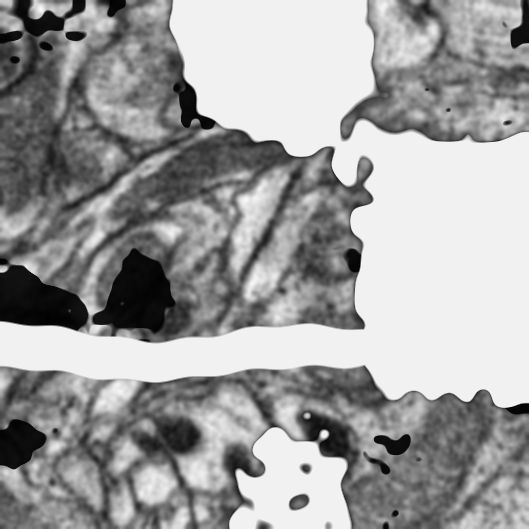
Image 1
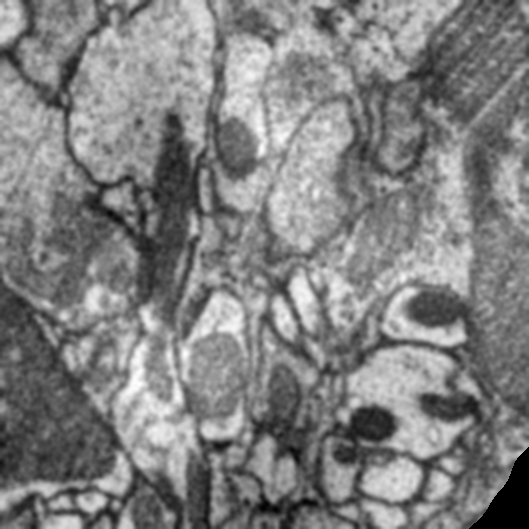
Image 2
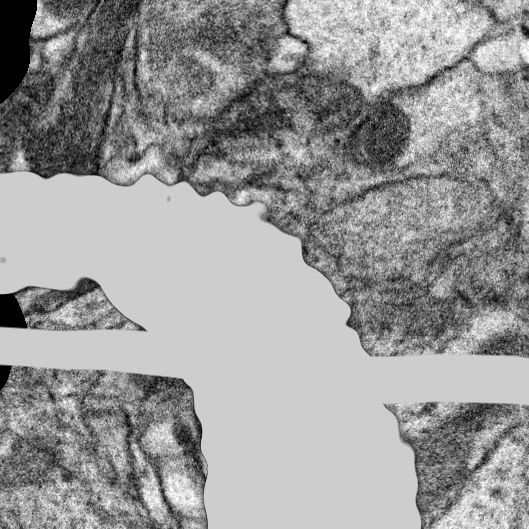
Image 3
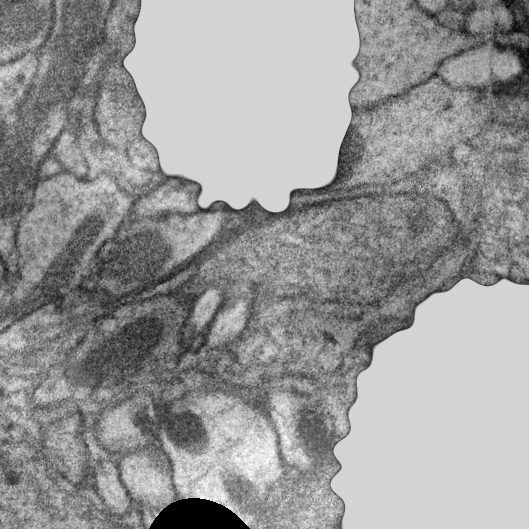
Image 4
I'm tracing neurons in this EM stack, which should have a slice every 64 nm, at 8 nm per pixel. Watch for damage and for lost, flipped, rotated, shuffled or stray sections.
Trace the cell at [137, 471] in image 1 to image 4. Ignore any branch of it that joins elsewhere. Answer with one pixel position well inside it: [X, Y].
[146, 473]

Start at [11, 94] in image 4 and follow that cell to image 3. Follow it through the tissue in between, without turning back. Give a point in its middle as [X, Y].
[59, 50]

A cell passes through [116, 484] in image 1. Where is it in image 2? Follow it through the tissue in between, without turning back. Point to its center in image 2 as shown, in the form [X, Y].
[389, 517]

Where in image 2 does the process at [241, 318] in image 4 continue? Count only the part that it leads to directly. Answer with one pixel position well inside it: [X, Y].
[298, 289]

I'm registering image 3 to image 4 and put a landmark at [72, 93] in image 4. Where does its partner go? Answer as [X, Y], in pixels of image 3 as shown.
[116, 57]

